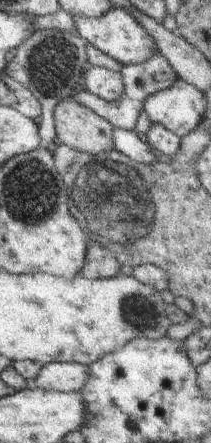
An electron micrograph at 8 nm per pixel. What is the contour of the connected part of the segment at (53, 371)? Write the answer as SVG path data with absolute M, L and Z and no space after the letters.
M52 362L41 367L33 383L43 390L80 392L88 373L89 366L78 362Z

